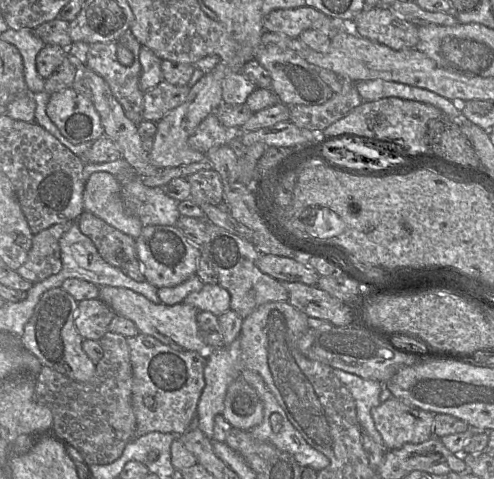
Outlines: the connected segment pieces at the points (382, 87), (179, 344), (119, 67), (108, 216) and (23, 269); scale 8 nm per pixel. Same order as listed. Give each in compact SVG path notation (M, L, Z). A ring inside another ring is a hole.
M382 79L357 82L356 89L363 101L366 102L377 101L388 97L397 97L432 105L440 109L442 114L450 119L462 119L462 111L459 111L455 107L452 100L426 89Z
M101 286L99 297L107 304L116 315L131 320L139 329L140 333L153 336L163 344L180 351L205 352L207 346L199 333L196 320L198 310L188 304L155 304L145 296L128 288Z
M127 30L117 41L109 43L96 42L90 45L87 53L86 67L101 76L109 85L114 97L122 106L124 113L128 119L138 125L143 121L143 98L144 92L139 88L139 78L141 74L141 63L139 60L139 52L142 45ZM118 43L129 49L134 56L133 63L129 66L122 65L117 59Z
M93 173L84 187L84 211L101 218L109 225L136 239L143 229L141 220L128 213L122 185L110 173Z
M74 221L55 224L35 235L26 262L16 272L31 283L39 283L62 269L60 239Z

